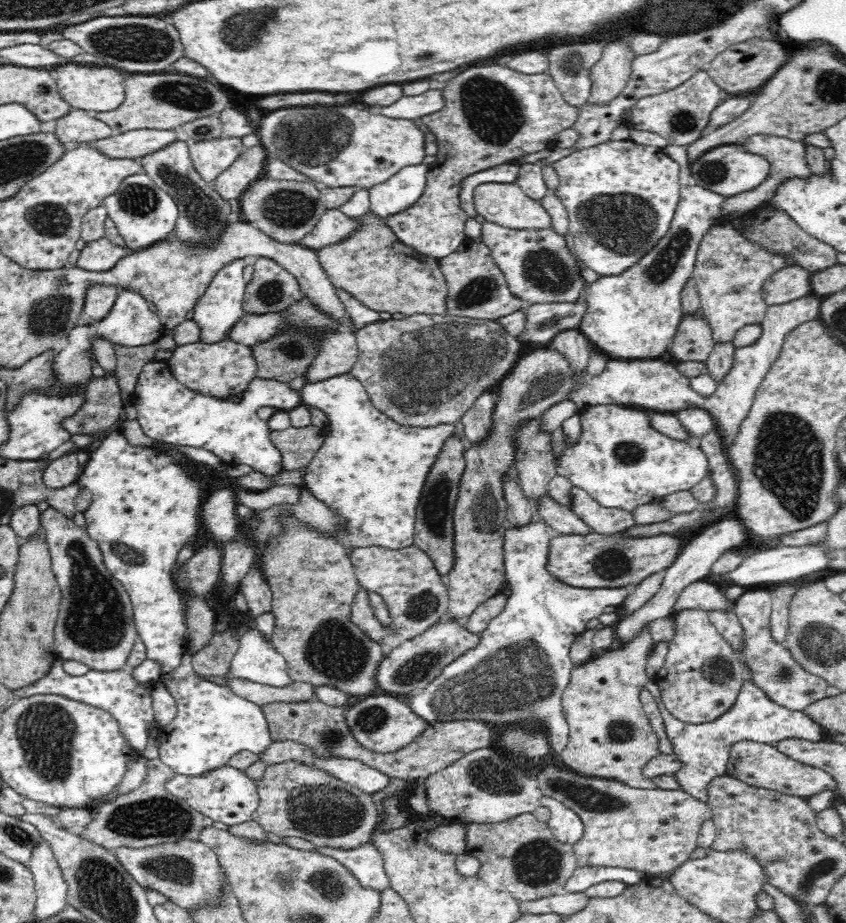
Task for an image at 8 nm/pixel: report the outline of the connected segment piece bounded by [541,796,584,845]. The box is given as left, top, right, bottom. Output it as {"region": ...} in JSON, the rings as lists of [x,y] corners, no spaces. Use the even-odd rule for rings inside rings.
{"region":[[[547,796],[542,797],[541,803],[551,810],[551,817],[547,825],[551,828],[555,838],[572,845],[582,838],[583,822],[573,810]]]}

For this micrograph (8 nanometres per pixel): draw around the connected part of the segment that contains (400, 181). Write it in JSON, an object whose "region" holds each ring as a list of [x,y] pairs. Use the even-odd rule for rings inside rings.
{"region":[[[406,166],[381,184],[369,189],[370,214],[384,220],[410,208],[422,198],[430,166]]]}

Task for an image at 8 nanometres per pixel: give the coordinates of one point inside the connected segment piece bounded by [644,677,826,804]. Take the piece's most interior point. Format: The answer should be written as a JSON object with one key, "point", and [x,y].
{"point":[703,749]}

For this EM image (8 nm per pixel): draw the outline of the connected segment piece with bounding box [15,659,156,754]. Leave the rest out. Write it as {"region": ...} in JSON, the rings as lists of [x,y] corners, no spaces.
{"region":[[[61,659],[54,662],[52,670],[48,672],[46,678],[40,679],[33,685],[15,690],[16,697],[25,698],[38,694],[59,695],[78,701],[78,703],[86,703],[90,707],[98,707],[110,713],[121,726],[123,736],[129,742],[129,745],[140,752],[146,748],[147,738],[150,730],[156,726],[154,716],[154,683],[137,682],[134,677],[134,670],[126,667],[110,673],[90,670],[83,676],[70,676],[64,670],[64,664]]]}

